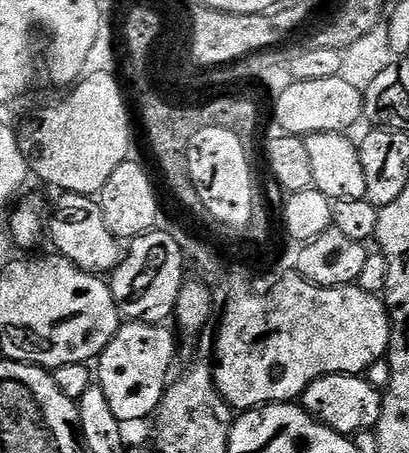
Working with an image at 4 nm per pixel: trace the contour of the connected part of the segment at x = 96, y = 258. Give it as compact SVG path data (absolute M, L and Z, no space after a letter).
M59 192L56 195L55 209L51 212L51 220L46 221L45 232L51 236L51 244L58 255L73 262L82 272L110 274L115 271L121 259L121 244L115 235L105 226L105 214L101 210L98 199Z

